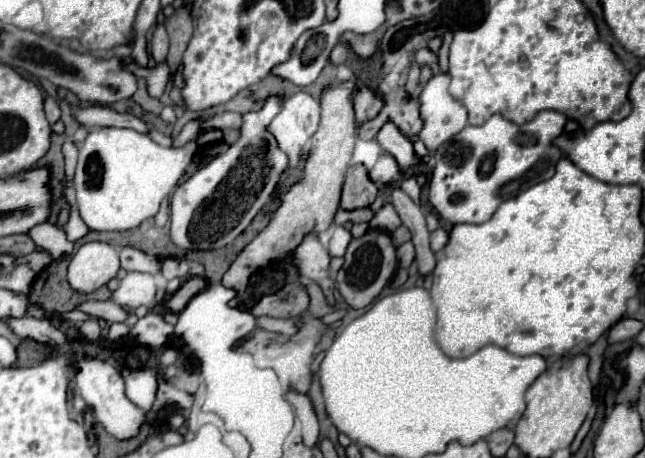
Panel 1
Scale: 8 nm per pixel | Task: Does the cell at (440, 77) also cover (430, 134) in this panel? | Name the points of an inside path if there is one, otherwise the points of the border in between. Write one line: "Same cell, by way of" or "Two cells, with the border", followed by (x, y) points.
Same cell, by way of (438, 106)

